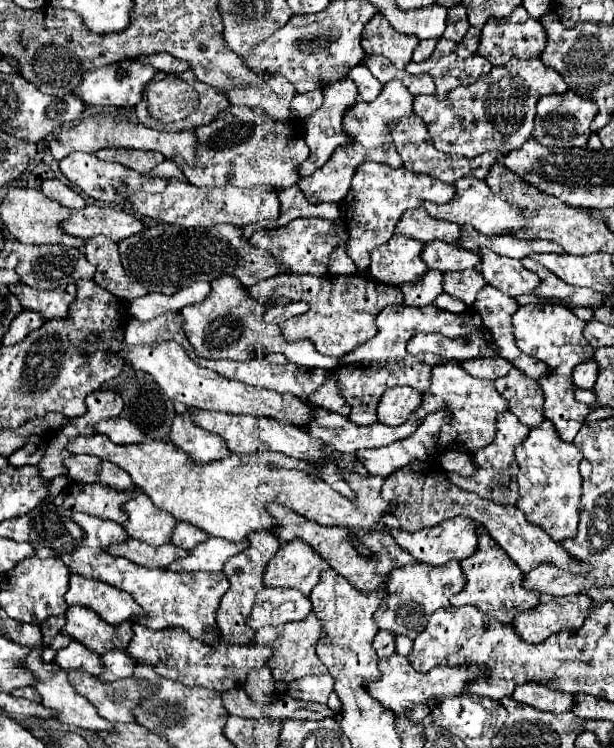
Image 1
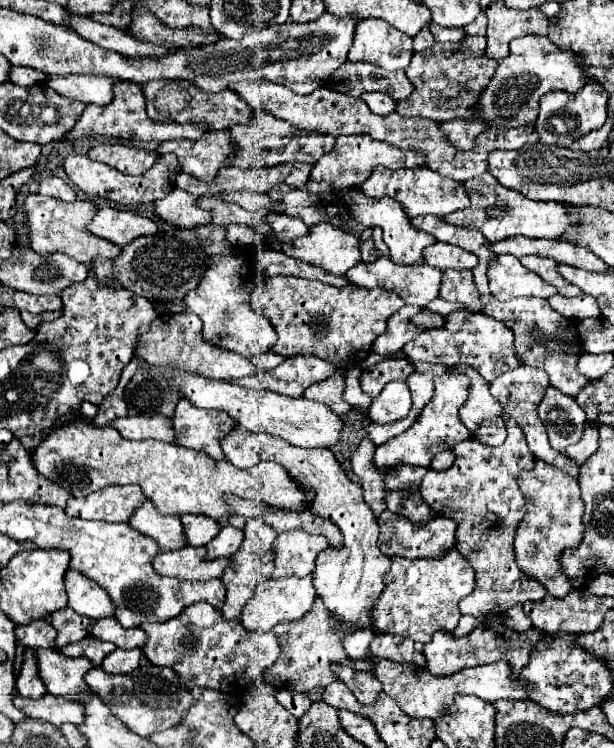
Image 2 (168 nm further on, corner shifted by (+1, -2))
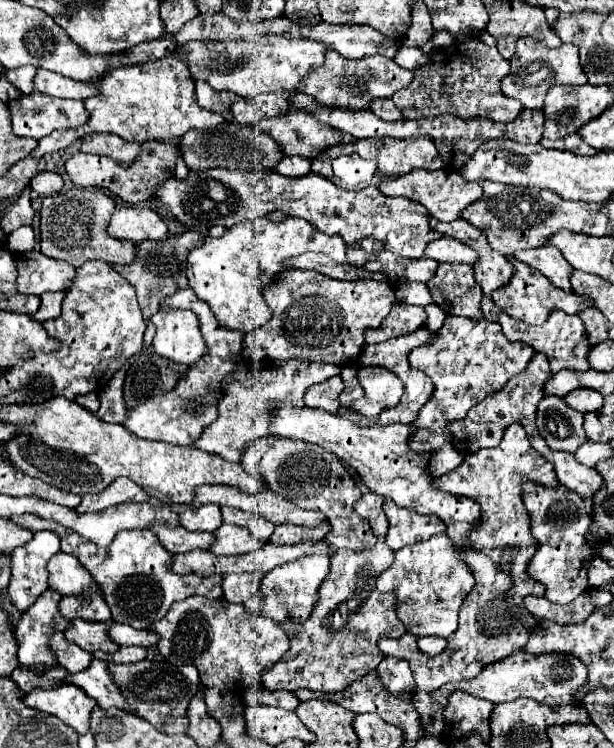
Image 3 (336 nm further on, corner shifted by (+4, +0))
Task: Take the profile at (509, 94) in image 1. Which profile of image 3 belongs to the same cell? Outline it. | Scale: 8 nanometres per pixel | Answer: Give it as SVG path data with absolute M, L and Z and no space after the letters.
M559 46L549 52L515 52L511 58L511 72L503 78L501 88L509 98L517 98L525 108L543 108L543 98L551 84L585 84L587 76L579 64L579 50L575 46Z

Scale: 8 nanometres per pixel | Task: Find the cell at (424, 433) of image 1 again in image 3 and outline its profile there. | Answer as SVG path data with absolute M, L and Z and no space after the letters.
M447 316L443 328L435 340L427 346L419 346L409 354L409 364L423 370L435 384L435 392L421 408L417 420L417 432L409 440L409 446L417 452L431 452L451 442L447 424L467 416L469 408L485 400L485 396L499 392L509 378L523 372L533 356L533 348L523 342L509 342L501 332L501 326L491 320L469 320L461 316Z

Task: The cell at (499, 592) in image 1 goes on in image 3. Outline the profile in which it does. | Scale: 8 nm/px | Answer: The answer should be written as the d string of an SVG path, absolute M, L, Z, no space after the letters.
M513 424L505 430L499 446L467 454L461 466L441 478L435 478L435 488L443 488L451 494L469 496L481 504L481 524L471 532L467 546L487 554L493 562L501 562L501 570L509 572L515 578L515 588L509 592L509 596L517 604L523 604L525 596L543 596L545 592L545 586L533 580L525 570L525 564L529 564L529 556L533 556L533 548L537 548L537 544L533 544L533 536L529 536L529 514L525 512L523 504L521 484L527 480L551 488L559 484L553 462L545 460L535 448L531 448L525 428L521 428L519 424Z

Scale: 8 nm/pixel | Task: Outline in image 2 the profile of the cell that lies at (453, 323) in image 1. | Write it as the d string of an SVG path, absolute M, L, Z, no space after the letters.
M422 308L416 318L412 318L420 328L442 328L444 326L444 316L438 312L430 312L428 308Z

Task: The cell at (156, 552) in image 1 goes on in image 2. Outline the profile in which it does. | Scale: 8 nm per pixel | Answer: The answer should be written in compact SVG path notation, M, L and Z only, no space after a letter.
M184 546L174 552L158 552L154 558L154 570L162 576L174 576L182 580L210 580L220 578L222 570L230 564L230 557L220 560L204 560L204 546Z

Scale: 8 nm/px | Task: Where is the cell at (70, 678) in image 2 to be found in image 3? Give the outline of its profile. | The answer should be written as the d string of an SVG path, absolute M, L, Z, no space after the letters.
M91 660L89 668L79 672L79 674L67 674L65 682L77 684L79 688L85 690L85 694L93 700L99 702L101 708L119 708L133 712L129 704L125 704L125 698L121 696L121 690L113 682L113 676L105 664L105 660Z

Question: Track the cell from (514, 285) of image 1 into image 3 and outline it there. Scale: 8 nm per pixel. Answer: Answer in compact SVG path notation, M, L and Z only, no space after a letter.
M513 256L509 258L515 266L515 274L509 280L507 286L499 288L493 292L493 300L495 304L509 316L513 316L515 320L523 320L525 324L545 324L545 320L549 318L549 314L553 310L563 310L565 314L579 314L585 308L593 306L593 300L579 296L575 292L563 292L561 288L557 288L555 284L551 284L549 280L545 280L545 276L541 276L541 272L529 268L527 264L521 264L519 260L515 260Z

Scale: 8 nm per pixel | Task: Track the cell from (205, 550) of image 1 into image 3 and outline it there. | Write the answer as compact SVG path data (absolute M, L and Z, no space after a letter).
M221 524L221 528L217 528L217 532L215 532L215 536L217 536L217 540L209 550L217 556L229 556L229 554L237 556L237 554L245 554L245 552L255 552L267 544L267 542L253 538L249 532L245 532L245 528L235 526L235 524Z

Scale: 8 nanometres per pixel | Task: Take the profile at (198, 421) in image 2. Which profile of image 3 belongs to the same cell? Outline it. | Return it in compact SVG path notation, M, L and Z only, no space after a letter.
M261 360L257 364L245 364L229 378L229 384L221 388L219 398L219 418L203 430L201 438L195 442L199 450L219 454L229 462L241 462L243 450L249 442L273 436L269 432L269 424L273 420L273 408L279 402L291 404L295 408L303 408L303 396L307 386L321 384L329 376L337 376L341 372L335 364L325 362L303 362L303 360Z

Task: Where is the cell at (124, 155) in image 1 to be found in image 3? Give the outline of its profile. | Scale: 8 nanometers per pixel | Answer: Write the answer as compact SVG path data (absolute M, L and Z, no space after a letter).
M97 132L85 136L81 144L81 152L103 154L121 164L131 164L139 154L139 150L141 150L141 144L137 142L127 142L123 138L117 138L115 134L97 134Z

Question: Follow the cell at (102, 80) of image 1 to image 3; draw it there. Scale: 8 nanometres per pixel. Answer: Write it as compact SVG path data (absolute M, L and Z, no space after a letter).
M37 70L35 78L33 78L33 86L35 90L39 90L41 94L49 94L49 96L57 96L57 98L89 98L97 94L95 84L87 84L87 82L77 82L71 78L65 78L57 72L45 72L45 70Z

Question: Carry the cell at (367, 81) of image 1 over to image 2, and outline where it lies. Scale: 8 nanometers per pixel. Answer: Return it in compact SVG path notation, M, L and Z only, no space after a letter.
M368 92L360 96L368 108L376 114L390 114L396 110L396 102L392 102L392 98L388 98L388 94L380 94L380 92Z

